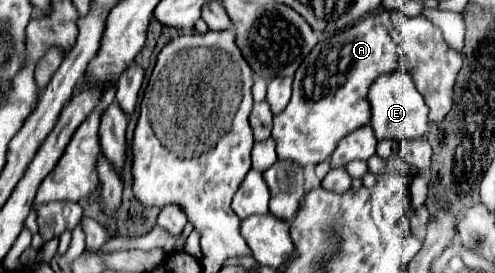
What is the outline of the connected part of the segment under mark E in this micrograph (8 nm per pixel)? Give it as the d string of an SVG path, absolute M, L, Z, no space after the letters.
M391 72L387 76L379 76L369 88L369 104L371 104L371 126L379 140L417 140L427 136L427 106L423 96L417 92L411 76L407 72Z

